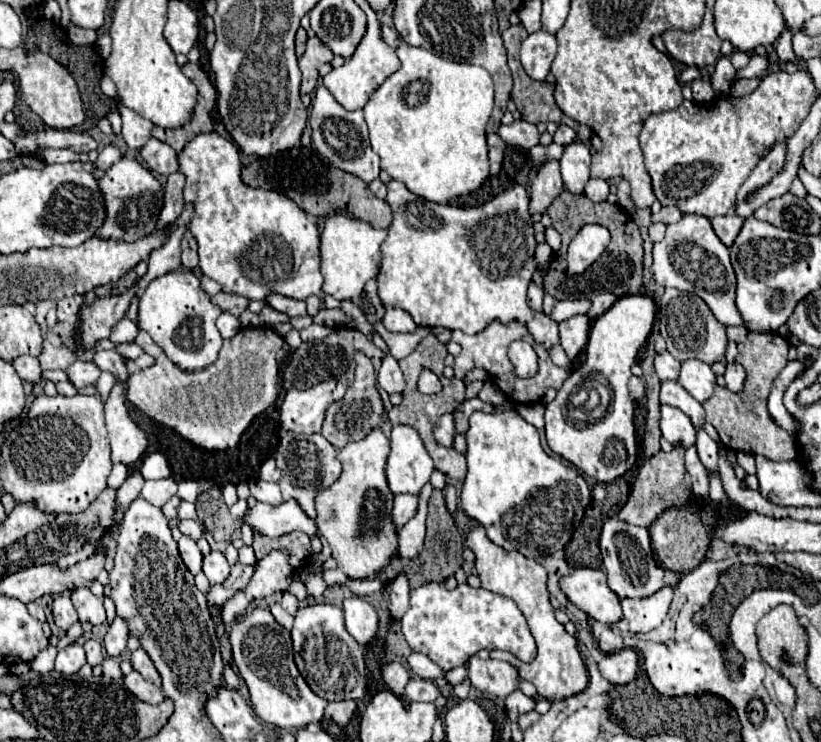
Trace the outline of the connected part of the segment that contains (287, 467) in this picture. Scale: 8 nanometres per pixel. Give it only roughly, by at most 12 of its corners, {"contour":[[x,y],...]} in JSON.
{"contour":[[286,431],[274,453],[284,499],[316,517],[314,495],[338,479],[336,449]]}

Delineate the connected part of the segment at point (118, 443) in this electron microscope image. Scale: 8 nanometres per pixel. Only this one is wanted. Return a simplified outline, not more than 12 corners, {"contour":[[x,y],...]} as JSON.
{"contour":[[116,383],[106,405],[112,463],[134,465],[148,449]]}

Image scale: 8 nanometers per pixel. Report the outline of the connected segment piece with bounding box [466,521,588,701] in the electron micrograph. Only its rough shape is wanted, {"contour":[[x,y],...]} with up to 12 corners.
{"contour":[[472,521],[466,547],[482,587],[516,601],[536,639],[516,667],[548,701],[586,689],[574,635],[554,619],[546,569]]}

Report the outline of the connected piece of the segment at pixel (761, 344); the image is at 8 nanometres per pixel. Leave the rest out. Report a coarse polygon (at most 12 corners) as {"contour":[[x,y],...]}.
{"contour":[[750,331],[738,343],[744,389],[716,385],[706,423],[726,447],[796,459],[766,409],[790,343]]}

